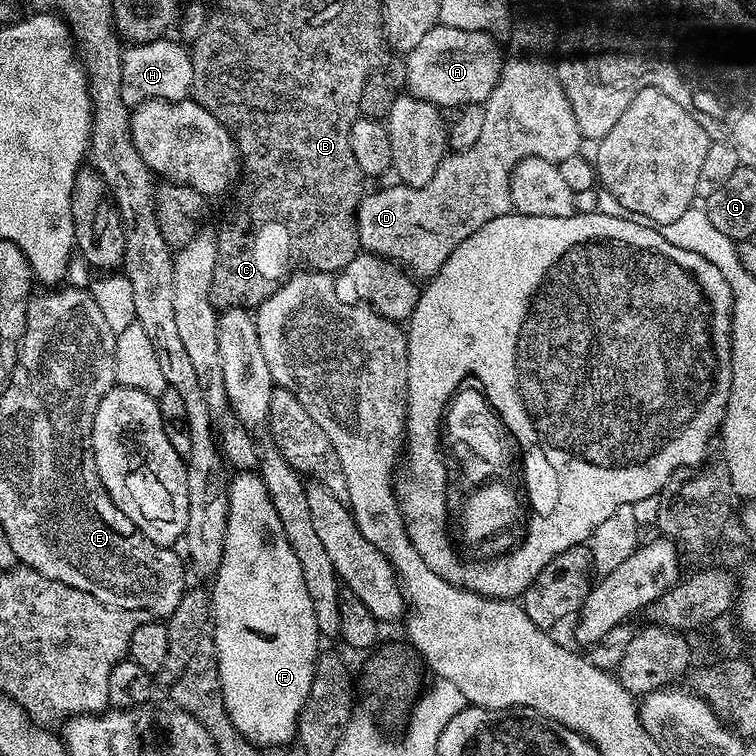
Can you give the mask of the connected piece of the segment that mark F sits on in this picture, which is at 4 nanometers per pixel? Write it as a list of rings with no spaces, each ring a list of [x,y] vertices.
[[[240,470],[235,475],[228,485],[228,521],[222,562],[210,584],[210,624],[213,629],[216,627],[216,661],[226,714],[230,714],[230,722],[234,722],[238,734],[267,750],[293,743],[296,719],[310,694],[310,682],[314,682],[322,637],[306,582],[302,582],[302,566],[298,566],[298,557],[290,550],[286,530],[282,530],[282,522],[278,522],[278,510],[274,510],[274,502],[270,502],[263,478],[252,470]]]

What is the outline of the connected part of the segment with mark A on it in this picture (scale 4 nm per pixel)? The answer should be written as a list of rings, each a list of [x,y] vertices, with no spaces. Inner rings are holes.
[[[437,24],[430,34],[422,37],[422,42],[406,54],[408,65],[404,76],[408,79],[407,91],[441,109],[459,109],[471,102],[484,104],[494,90],[504,69],[505,53],[500,53],[500,44],[490,32],[458,30],[445,24]]]

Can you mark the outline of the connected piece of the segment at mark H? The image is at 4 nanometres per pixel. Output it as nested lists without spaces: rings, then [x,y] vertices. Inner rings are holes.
[[[157,38],[133,43],[123,49],[122,101],[129,106],[144,104],[147,100],[186,100],[192,91],[194,66],[192,54],[176,40]]]

